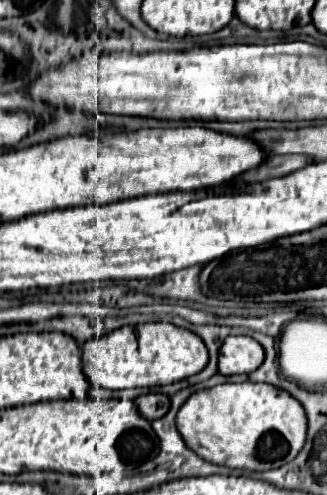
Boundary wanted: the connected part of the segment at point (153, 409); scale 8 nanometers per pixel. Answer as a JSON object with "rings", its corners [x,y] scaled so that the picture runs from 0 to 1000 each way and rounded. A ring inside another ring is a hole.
{"rings":[[[450,794],[450,798],[431,798],[413,806],[419,822],[431,826],[431,834],[456,846],[456,851],[474,851],[480,842],[492,842],[498,834],[511,834],[517,826],[517,814],[523,806],[498,794]]]}

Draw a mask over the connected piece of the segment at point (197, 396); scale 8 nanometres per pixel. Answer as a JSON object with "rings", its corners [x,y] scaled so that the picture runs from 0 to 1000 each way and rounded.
{"rings":[[[688,774],[590,794],[541,834],[541,867],[566,895],[627,931],[694,939],[706,947],[823,952],[890,935],[927,907],[939,887],[939,838],[927,818],[872,786],[823,774]]]}

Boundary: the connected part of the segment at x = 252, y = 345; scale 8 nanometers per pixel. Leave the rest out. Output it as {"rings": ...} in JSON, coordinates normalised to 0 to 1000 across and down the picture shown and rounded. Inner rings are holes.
{"rings":[[[694,681],[670,705],[670,754],[774,754],[804,737],[810,713],[774,681]]]}

